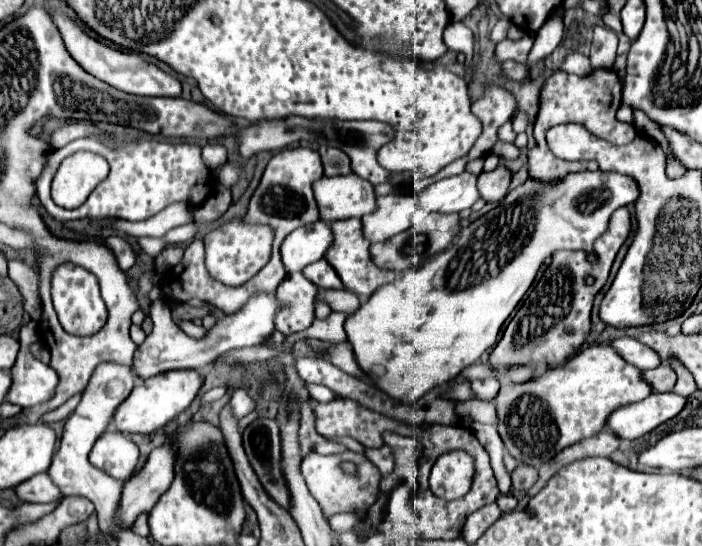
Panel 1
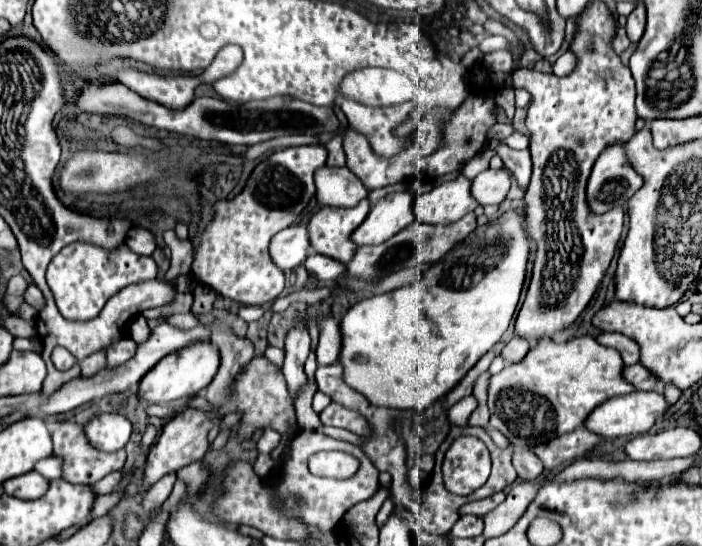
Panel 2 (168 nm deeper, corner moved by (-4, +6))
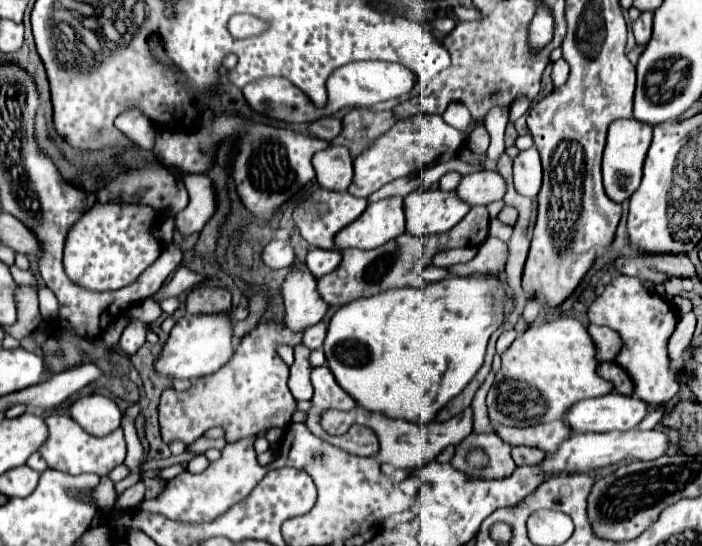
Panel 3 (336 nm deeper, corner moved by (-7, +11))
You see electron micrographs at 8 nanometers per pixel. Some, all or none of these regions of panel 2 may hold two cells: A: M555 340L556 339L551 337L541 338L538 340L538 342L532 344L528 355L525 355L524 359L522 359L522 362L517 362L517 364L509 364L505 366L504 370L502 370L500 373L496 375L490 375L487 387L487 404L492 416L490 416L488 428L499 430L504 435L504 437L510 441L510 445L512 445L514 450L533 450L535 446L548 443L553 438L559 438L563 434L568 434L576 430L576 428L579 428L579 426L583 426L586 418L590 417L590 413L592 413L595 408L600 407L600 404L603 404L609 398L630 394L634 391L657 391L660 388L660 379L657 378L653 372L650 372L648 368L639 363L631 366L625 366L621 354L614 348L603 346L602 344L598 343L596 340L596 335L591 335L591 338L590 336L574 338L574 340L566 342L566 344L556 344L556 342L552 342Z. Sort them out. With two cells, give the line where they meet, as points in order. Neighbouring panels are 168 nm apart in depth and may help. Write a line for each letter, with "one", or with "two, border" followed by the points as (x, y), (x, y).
A: two, border (625, 366), (622, 373), (636, 390)

